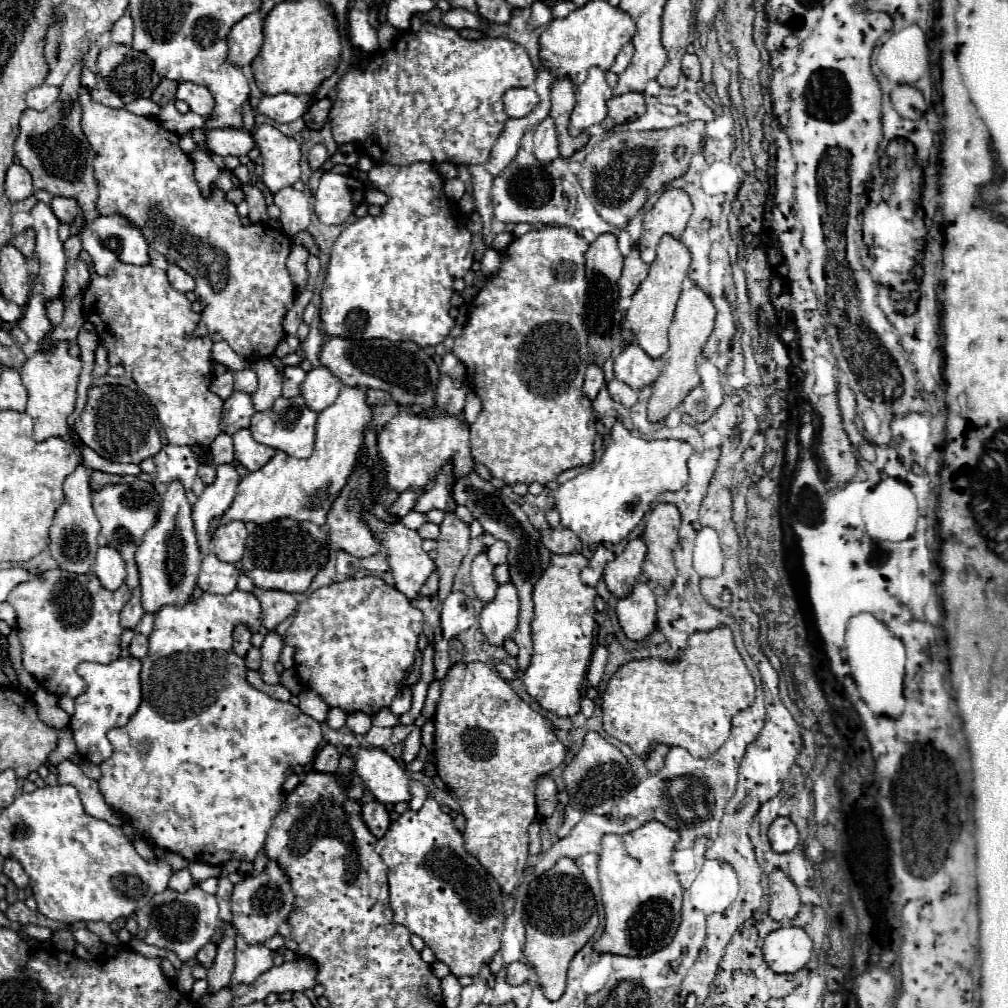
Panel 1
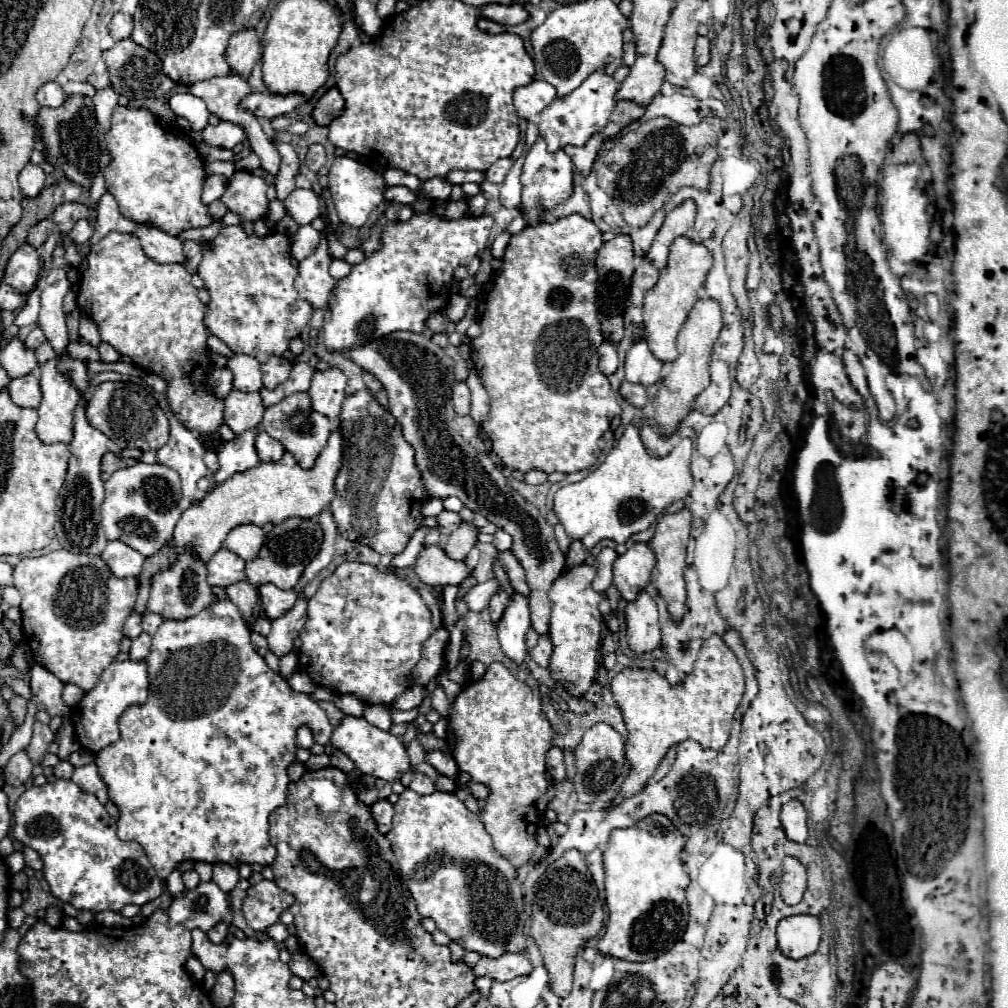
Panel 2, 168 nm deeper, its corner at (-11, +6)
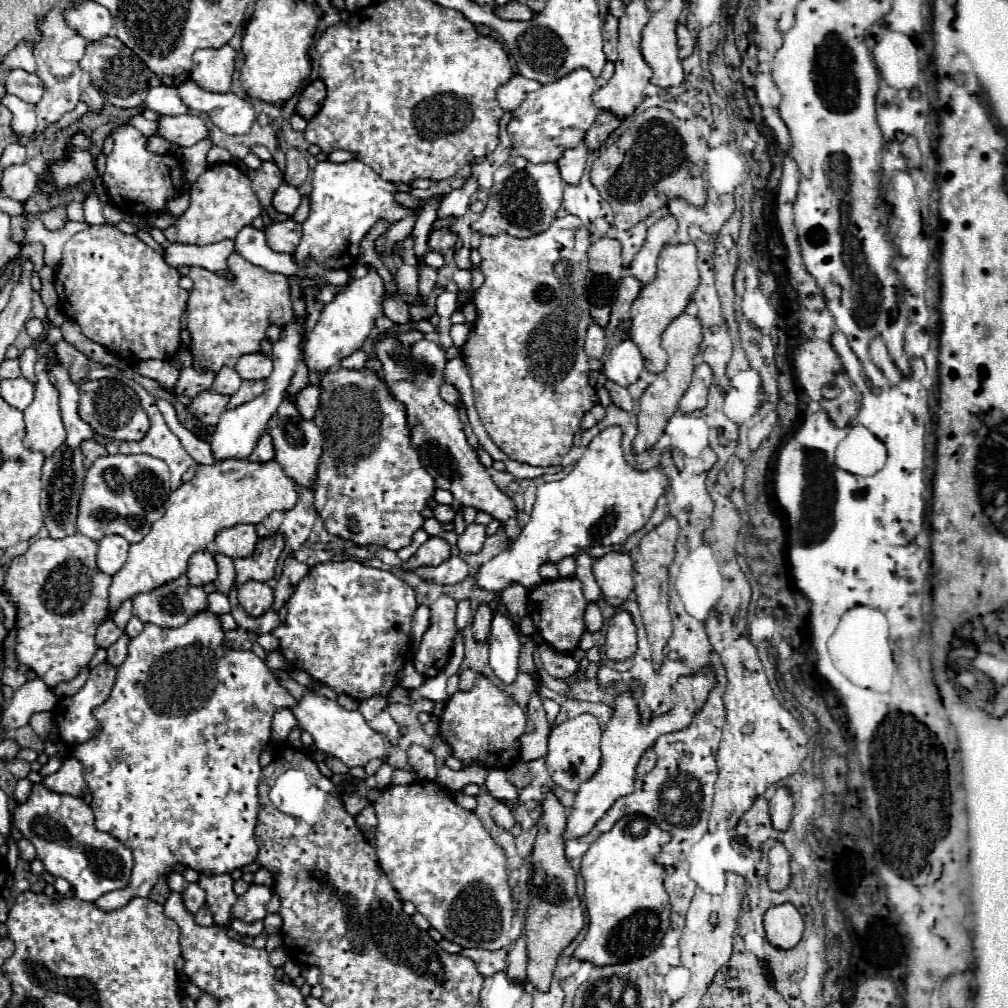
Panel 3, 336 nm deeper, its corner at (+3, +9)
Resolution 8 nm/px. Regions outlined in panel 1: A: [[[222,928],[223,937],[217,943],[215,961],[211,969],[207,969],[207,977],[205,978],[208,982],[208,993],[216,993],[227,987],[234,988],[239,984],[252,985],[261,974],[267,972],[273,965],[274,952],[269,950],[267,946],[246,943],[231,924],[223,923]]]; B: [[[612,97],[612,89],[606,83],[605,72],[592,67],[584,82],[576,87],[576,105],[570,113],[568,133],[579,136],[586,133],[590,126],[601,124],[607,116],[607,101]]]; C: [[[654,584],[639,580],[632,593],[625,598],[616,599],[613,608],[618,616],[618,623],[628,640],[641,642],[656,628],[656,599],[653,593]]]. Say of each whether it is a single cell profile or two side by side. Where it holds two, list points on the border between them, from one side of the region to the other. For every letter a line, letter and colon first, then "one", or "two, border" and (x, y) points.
A: two, border (237, 933), (234, 938), (234, 965), (229, 986)
B: one
C: one

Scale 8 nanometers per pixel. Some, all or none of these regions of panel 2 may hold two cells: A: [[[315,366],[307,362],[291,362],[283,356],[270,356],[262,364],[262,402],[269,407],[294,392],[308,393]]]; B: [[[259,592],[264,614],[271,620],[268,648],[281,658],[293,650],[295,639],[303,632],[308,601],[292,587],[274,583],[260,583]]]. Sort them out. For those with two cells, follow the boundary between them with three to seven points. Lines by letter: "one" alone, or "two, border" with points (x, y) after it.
A: two, border (293, 362), (289, 375), (281, 383), (270, 390), (263, 387)
B: two, border (301, 594), (285, 614), (271, 621)

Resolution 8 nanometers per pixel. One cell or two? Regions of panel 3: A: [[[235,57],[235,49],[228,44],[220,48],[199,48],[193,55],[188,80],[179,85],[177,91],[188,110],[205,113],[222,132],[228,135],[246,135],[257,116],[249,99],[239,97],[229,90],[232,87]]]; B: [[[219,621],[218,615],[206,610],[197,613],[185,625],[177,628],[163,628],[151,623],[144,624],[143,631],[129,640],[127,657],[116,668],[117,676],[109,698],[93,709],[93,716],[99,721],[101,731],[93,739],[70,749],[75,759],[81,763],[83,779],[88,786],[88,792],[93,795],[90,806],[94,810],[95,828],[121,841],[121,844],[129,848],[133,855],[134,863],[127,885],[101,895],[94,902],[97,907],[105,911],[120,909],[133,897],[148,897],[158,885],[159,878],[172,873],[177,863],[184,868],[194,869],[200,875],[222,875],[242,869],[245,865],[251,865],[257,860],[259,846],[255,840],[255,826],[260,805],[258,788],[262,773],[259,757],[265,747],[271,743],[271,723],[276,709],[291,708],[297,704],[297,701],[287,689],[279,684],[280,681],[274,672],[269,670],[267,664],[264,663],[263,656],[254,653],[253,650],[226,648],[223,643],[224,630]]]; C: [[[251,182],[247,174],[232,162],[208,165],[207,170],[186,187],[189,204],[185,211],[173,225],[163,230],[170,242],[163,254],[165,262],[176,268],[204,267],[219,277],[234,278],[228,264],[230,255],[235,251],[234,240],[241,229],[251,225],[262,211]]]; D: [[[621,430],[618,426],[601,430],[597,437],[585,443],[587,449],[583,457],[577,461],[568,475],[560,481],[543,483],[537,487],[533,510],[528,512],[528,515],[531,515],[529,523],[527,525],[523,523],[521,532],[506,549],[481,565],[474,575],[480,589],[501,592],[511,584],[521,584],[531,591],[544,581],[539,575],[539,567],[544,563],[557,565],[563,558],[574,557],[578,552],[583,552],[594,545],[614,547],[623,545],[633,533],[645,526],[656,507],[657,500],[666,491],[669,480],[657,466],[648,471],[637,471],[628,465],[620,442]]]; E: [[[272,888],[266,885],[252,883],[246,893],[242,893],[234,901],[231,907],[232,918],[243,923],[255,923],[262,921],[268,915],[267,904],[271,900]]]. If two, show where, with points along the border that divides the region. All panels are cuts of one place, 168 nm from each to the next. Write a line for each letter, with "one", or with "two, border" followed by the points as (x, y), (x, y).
A: two, border (188, 80), (192, 80), (206, 90), (213, 92), (229, 91)
B: one
C: two, border (233, 240), (231, 238), (224, 238), (207, 244), (180, 242), (172, 242), (170, 244)
D: one
E: one

